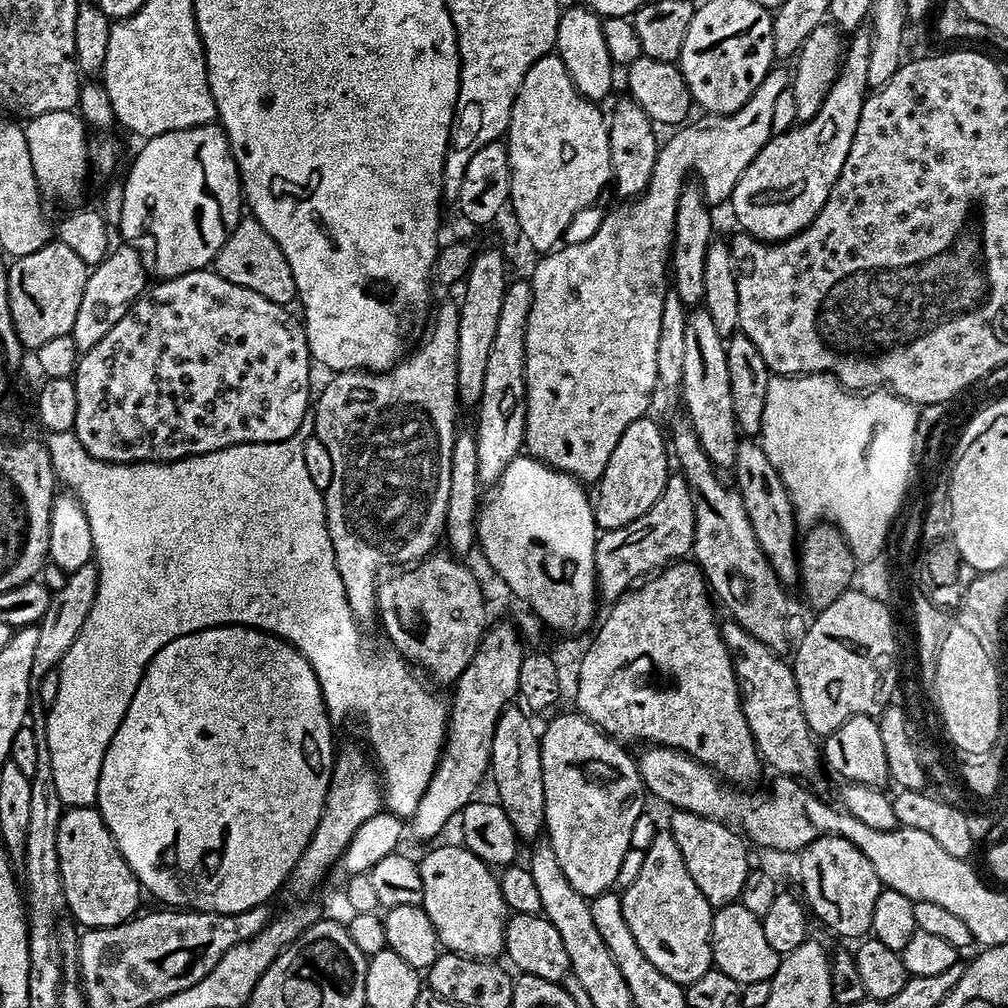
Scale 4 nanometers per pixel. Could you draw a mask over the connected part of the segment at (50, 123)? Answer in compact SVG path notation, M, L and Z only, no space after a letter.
M54 110L50 114L38 114L23 125L30 159L41 193L57 196L60 200L76 200L84 192L90 168L89 129L75 111Z

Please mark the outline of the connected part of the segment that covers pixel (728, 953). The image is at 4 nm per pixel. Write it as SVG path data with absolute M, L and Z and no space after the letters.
M739 902L718 908L712 914L712 963L715 971L730 974L741 986L771 981L782 959L781 953L766 942L766 933L760 925L761 917L750 914Z

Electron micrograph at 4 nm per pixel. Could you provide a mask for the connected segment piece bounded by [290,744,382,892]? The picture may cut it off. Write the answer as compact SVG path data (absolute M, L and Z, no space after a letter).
M344 744L341 748L339 745L335 753L332 781L328 787L320 821L290 877L290 885L292 884L296 892L314 891L327 878L328 871L339 865L341 854L346 850L346 846L350 846L354 834L358 834L358 828L368 818L374 818L381 811L382 776L373 757L361 748L356 744Z

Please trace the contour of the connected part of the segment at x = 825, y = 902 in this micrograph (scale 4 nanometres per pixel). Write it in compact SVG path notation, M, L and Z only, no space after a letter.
M822 835L810 842L799 853L800 884L804 887L803 899L816 916L828 928L840 936L860 936L871 933L874 918L874 902L878 902L880 879L866 854L844 836Z

